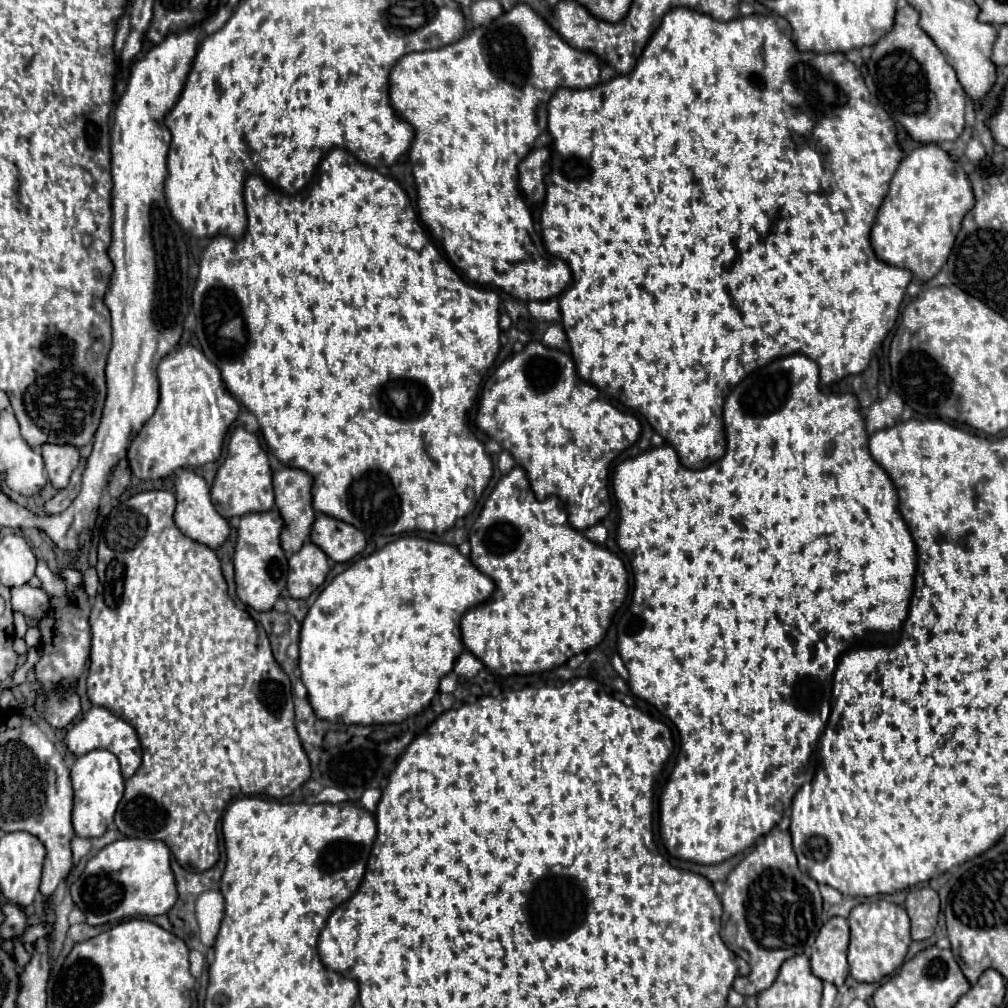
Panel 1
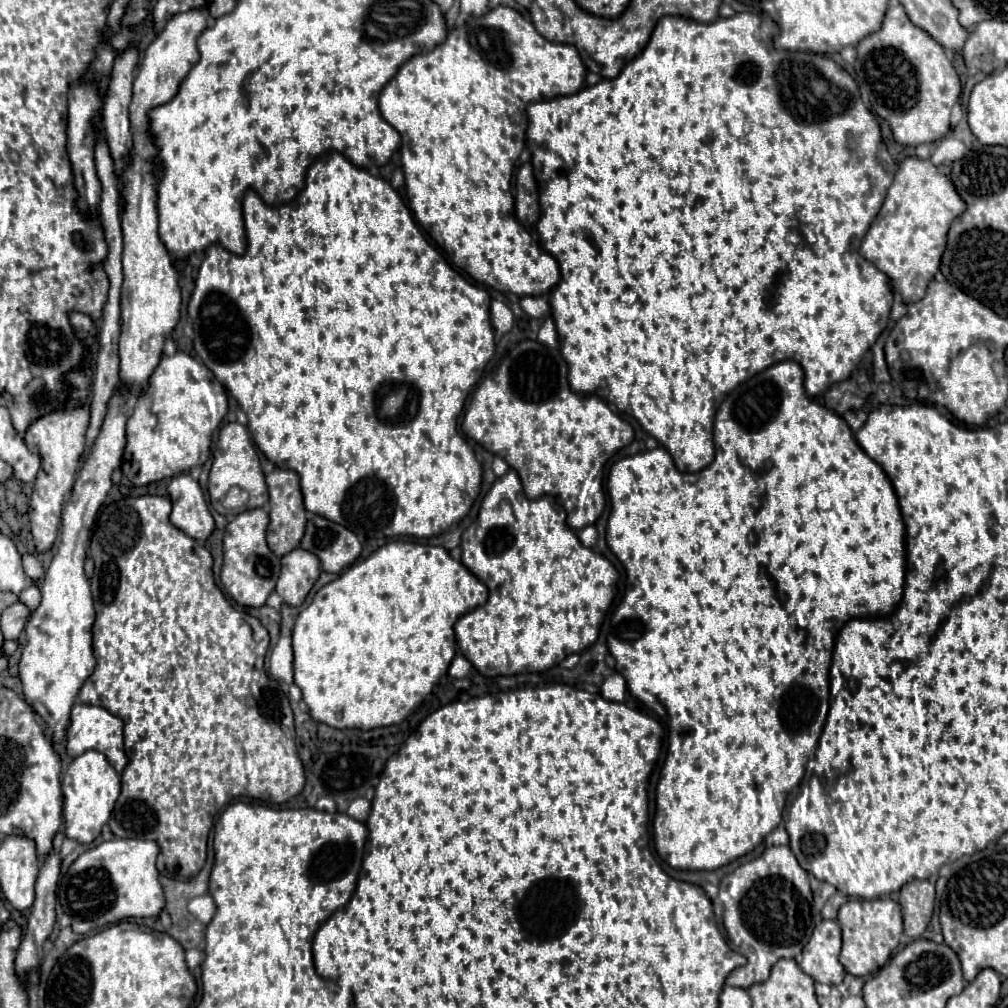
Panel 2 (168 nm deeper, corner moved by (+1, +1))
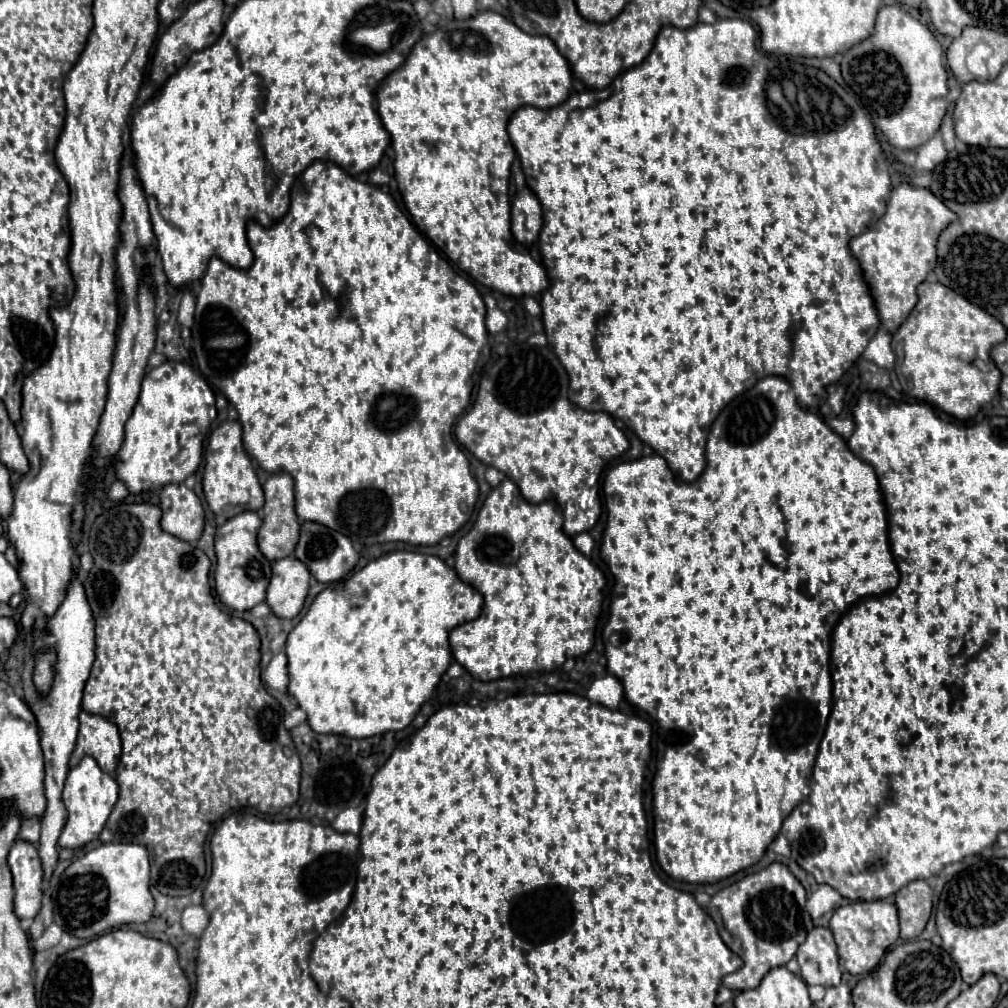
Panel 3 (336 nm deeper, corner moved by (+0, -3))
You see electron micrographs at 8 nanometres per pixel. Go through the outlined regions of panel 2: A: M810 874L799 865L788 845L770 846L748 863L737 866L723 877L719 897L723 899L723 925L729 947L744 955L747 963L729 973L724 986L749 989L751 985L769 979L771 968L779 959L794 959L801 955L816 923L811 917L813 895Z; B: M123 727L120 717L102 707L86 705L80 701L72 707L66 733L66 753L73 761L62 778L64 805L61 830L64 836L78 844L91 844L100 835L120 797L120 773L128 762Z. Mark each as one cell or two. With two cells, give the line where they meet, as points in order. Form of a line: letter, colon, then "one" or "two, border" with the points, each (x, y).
A: one
B: two, border (73, 759), (87, 749), (96, 749), (107, 758), (110, 765), (119, 774)

